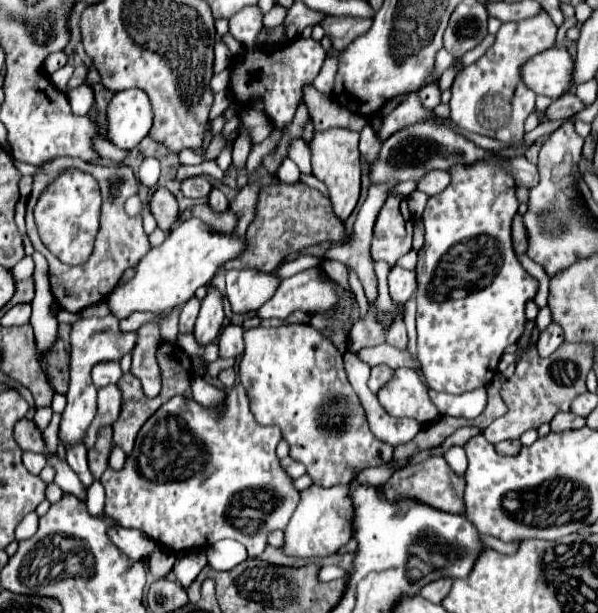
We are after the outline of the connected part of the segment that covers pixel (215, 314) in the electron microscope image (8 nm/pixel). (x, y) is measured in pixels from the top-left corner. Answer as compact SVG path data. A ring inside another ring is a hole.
M214 288L208 290L208 296L202 300L202 308L196 320L196 328L194 328L194 336L196 342L200 346L210 344L220 328L222 328L222 320L224 320L224 310L222 310L222 294L216 292Z

